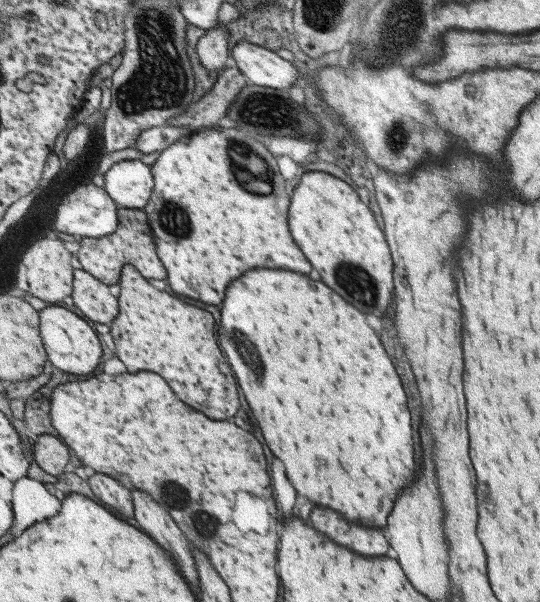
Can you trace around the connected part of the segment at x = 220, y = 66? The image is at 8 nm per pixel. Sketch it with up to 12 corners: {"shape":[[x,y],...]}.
{"shape":[[229,24],[208,30],[197,52],[210,71],[229,59]]}

